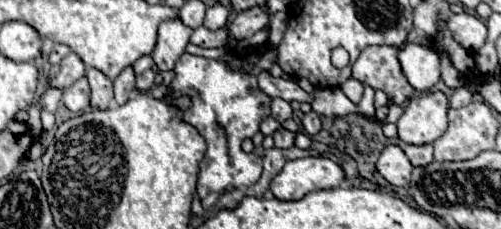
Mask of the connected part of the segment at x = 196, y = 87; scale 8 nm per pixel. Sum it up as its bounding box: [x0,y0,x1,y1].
[171,45,277,199]

